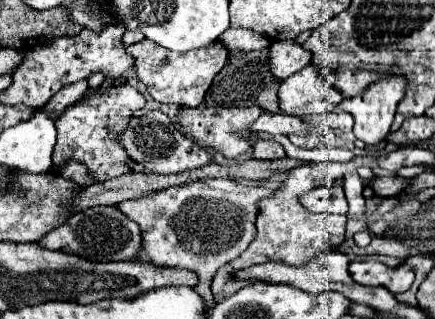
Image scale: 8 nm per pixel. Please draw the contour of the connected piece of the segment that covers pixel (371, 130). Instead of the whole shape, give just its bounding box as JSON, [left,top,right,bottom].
[338,74,408,144]

